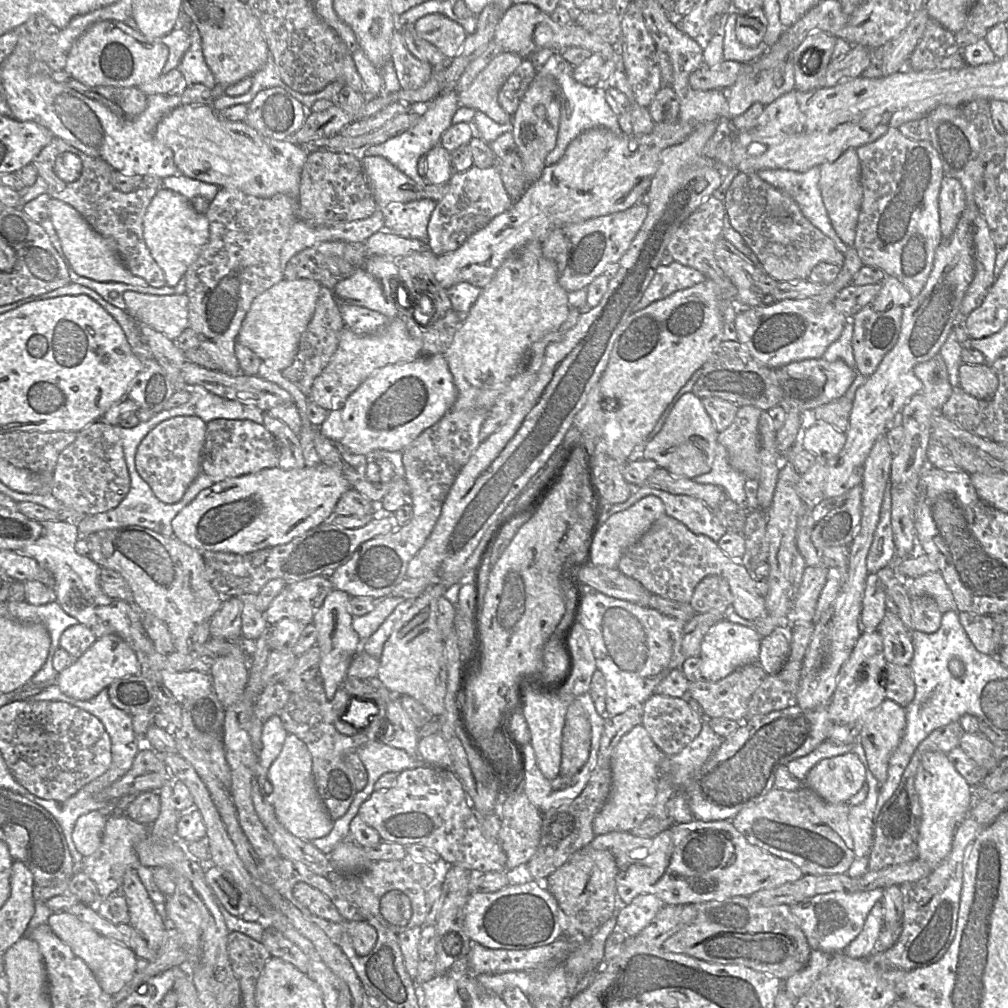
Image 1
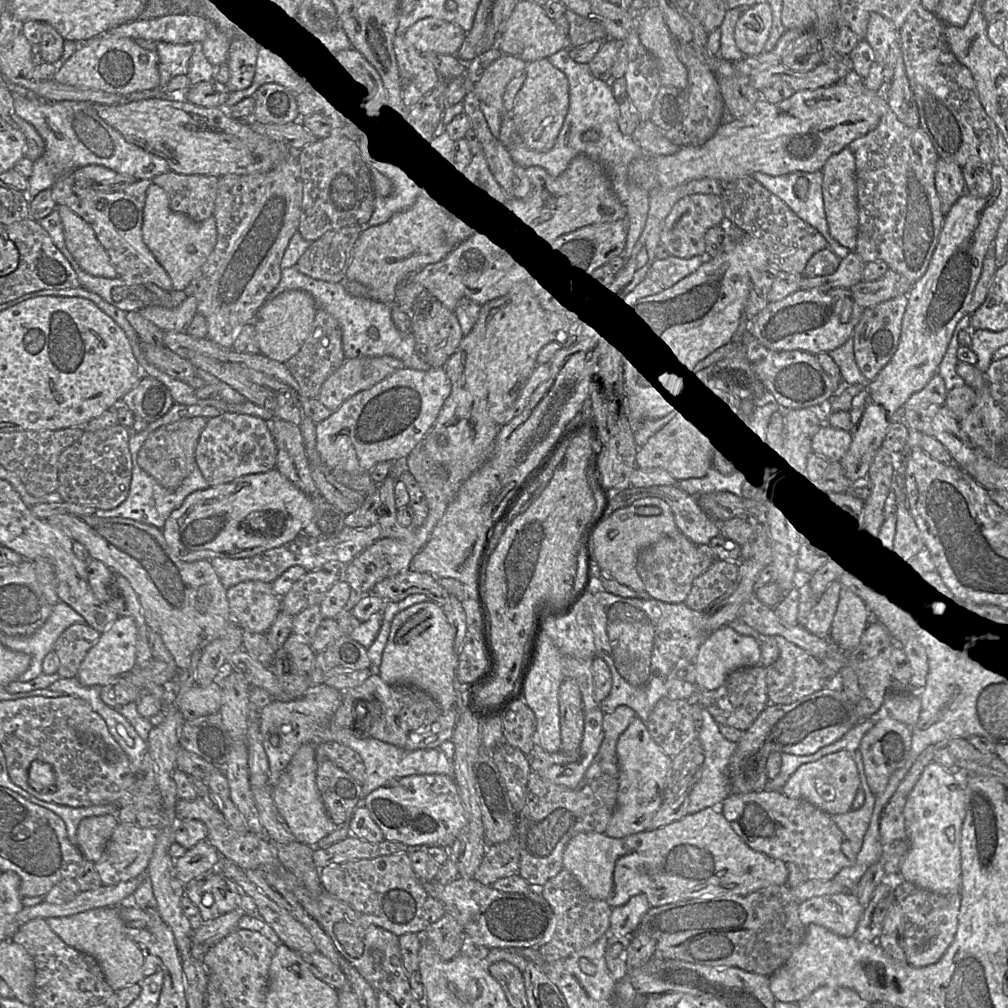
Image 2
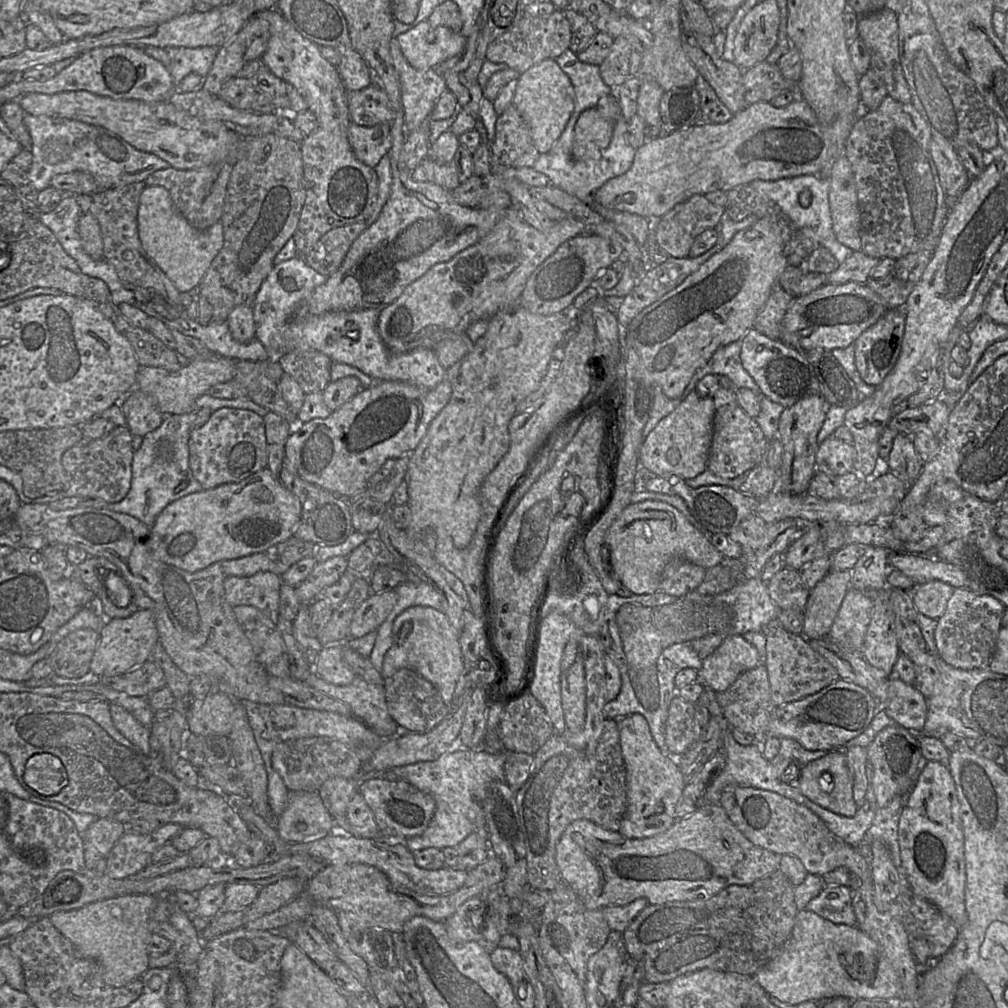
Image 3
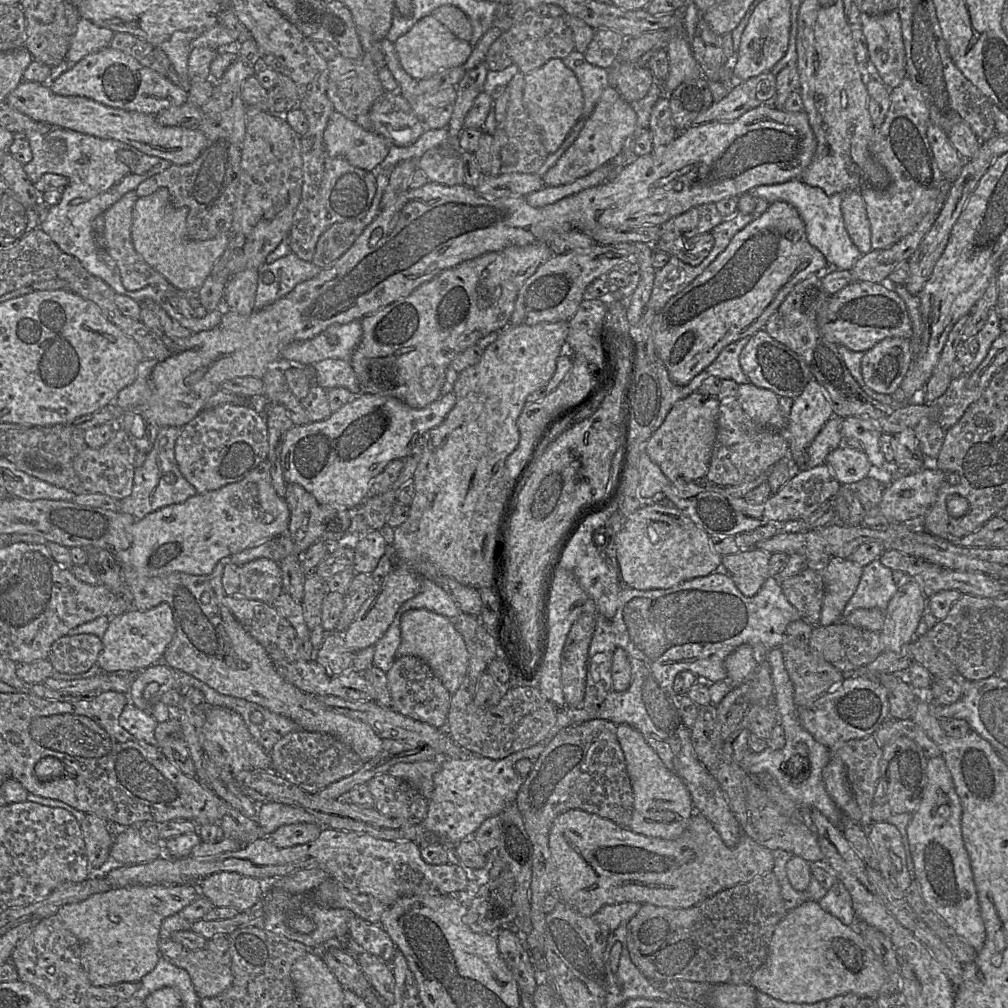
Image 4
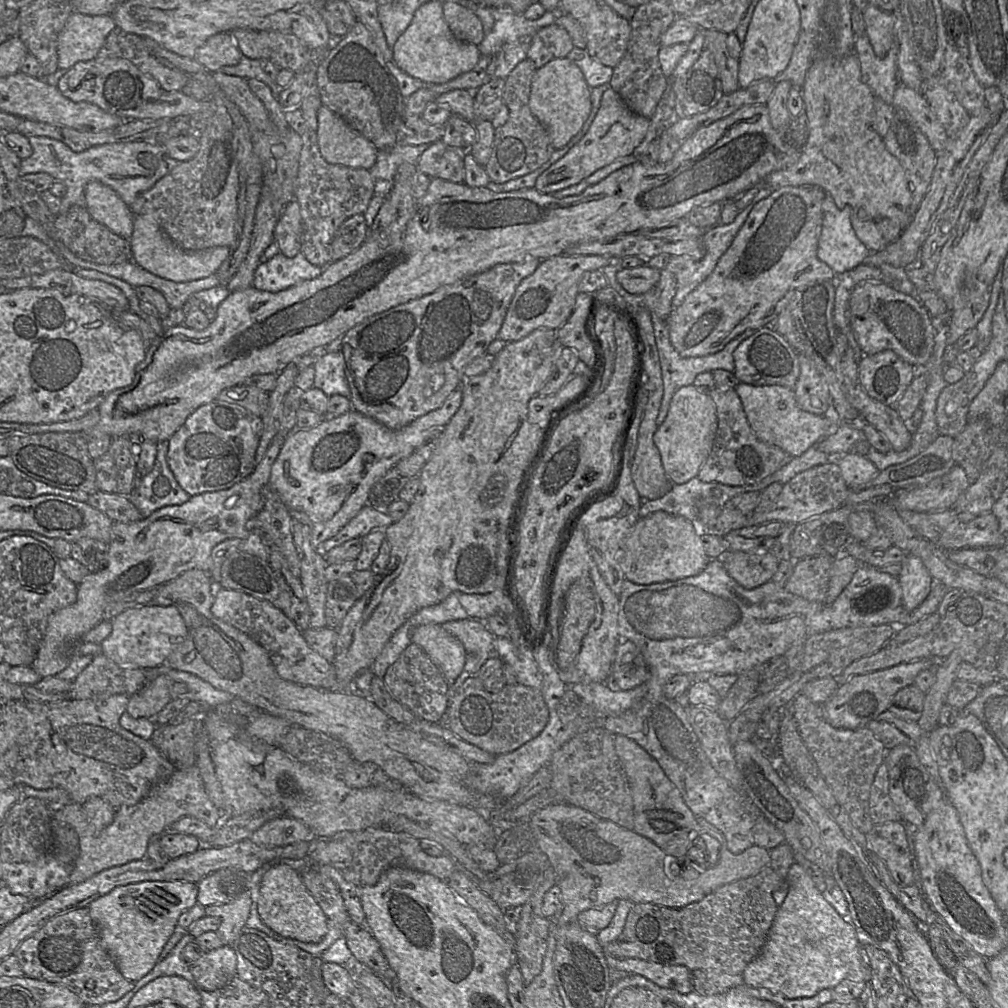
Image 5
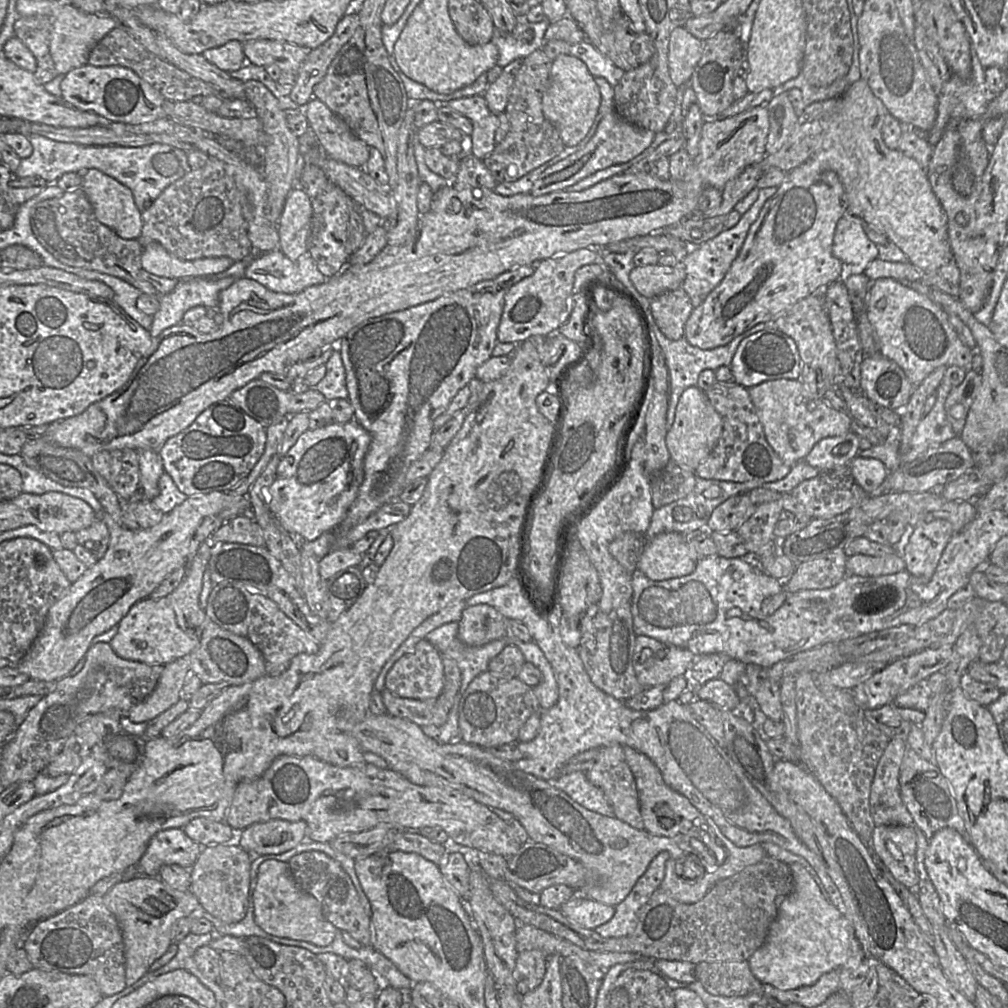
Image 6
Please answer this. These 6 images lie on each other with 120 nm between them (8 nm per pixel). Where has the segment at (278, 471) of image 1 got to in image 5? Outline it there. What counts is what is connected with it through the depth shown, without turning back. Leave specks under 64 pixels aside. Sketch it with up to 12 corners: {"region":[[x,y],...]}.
{"region":[[287,435],[229,489],[113,522],[106,565],[49,617],[31,667],[68,667],[109,605],[249,536]]}

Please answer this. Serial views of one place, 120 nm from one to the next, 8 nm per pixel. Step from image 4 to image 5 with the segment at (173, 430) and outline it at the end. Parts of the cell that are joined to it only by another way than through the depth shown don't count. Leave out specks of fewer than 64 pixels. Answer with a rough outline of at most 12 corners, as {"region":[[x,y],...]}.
{"region":[[168,441],[157,443],[152,470],[127,497],[143,519],[191,495],[167,463]]}

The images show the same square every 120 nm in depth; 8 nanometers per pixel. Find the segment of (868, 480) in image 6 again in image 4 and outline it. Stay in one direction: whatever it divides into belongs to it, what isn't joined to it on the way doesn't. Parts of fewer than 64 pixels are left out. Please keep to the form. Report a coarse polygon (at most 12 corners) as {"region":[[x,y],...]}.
{"region":[[843,445],[825,463],[842,485],[874,472],[864,451]]}

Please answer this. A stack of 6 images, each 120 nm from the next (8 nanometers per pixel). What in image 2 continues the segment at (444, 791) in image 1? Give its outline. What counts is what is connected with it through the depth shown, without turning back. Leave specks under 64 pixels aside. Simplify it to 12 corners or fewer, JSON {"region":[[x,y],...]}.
{"region":[[415,774],[365,798],[384,839],[449,848],[466,825],[453,778]]}

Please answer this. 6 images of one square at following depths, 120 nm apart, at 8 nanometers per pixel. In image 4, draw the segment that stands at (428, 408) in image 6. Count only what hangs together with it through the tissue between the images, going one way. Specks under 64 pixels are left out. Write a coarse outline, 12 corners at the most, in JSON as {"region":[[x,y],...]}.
{"region":[[509,246],[362,318],[362,394],[415,409],[552,255]]}

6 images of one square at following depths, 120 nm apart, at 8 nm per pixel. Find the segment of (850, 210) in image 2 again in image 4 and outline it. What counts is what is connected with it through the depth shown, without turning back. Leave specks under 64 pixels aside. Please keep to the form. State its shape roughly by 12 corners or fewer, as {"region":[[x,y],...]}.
{"region":[[860,190],[844,196],[845,228],[859,251],[872,250],[871,227]]}

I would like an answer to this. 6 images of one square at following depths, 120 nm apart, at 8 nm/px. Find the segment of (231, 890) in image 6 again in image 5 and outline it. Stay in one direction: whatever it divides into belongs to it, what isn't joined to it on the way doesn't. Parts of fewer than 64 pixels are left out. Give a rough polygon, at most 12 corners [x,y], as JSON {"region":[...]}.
{"region":[[245,890],[229,903],[205,907],[207,917],[221,921],[223,946],[246,925],[251,905]]}

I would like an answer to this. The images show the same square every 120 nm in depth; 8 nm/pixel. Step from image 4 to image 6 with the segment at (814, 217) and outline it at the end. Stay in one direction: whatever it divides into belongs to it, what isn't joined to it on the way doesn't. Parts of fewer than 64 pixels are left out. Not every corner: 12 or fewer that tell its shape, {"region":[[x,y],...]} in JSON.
{"region":[[845,213],[832,253],[847,274],[863,274],[878,258],[862,219]]}

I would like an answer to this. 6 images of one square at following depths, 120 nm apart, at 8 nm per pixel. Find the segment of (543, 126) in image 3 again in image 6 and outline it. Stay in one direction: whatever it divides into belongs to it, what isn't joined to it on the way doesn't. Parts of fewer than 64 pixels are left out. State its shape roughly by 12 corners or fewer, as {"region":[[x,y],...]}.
{"region":[[579,58],[552,63],[542,111],[565,147],[589,132],[601,104]]}

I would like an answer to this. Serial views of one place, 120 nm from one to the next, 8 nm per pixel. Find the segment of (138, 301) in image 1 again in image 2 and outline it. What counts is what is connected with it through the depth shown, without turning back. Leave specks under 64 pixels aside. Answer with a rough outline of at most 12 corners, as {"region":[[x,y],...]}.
{"region":[[190,295],[173,308],[138,312],[164,332],[183,332],[197,314]]}

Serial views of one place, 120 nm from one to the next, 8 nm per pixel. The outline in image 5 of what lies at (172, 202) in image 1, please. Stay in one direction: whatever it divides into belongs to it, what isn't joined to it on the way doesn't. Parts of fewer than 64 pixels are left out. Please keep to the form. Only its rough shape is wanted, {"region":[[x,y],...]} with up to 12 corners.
{"region":[[150,214],[134,216],[136,264],[173,282],[213,275],[227,246],[180,248]]}

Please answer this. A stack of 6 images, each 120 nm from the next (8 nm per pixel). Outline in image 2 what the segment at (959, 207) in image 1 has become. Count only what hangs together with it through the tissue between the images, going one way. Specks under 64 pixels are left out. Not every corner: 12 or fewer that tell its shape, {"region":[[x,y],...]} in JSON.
{"region":[[939,157],[935,188],[946,216],[966,192],[962,168]]}

